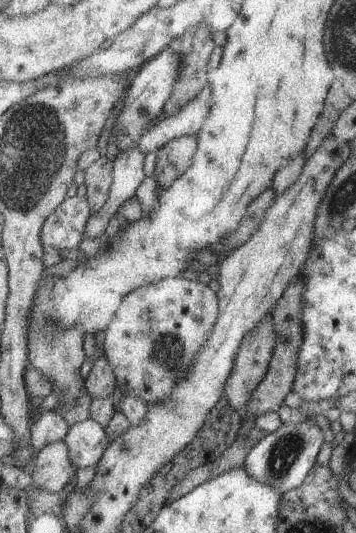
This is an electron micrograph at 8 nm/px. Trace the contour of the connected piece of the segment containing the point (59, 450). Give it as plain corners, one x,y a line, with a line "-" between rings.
64,440
39,444
39,452
34,457
34,470
30,474
36,487
47,493
59,493
76,475
67,444

